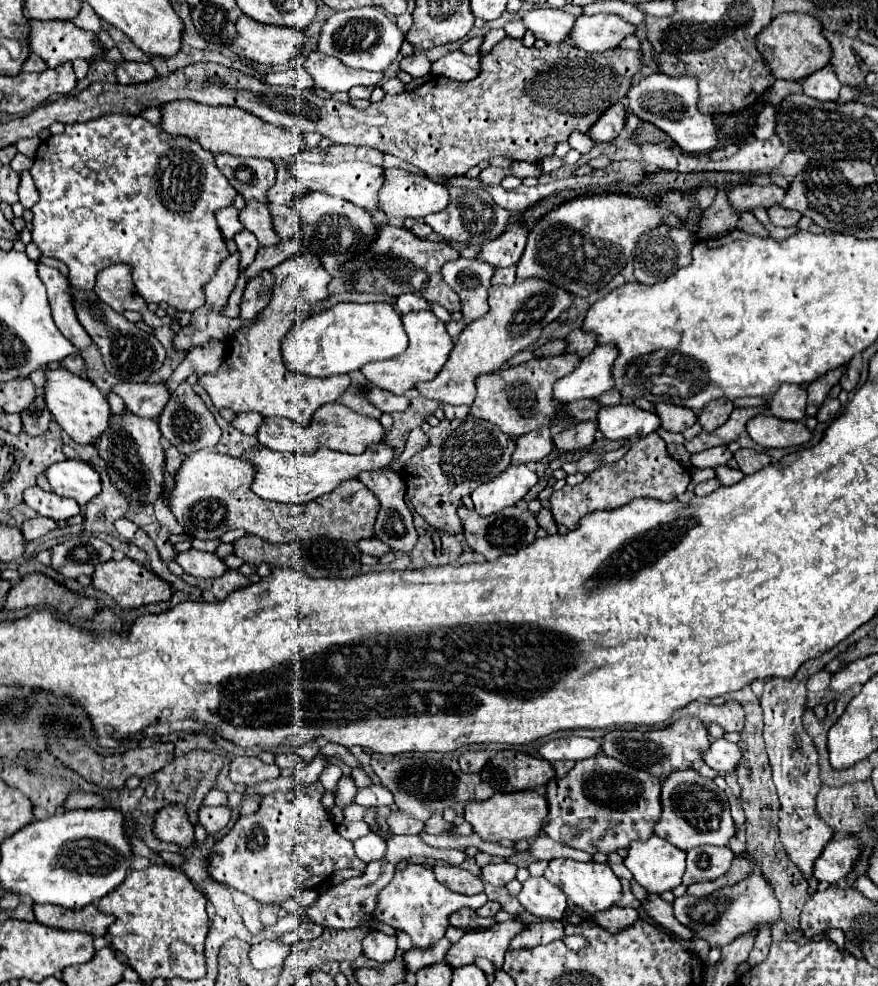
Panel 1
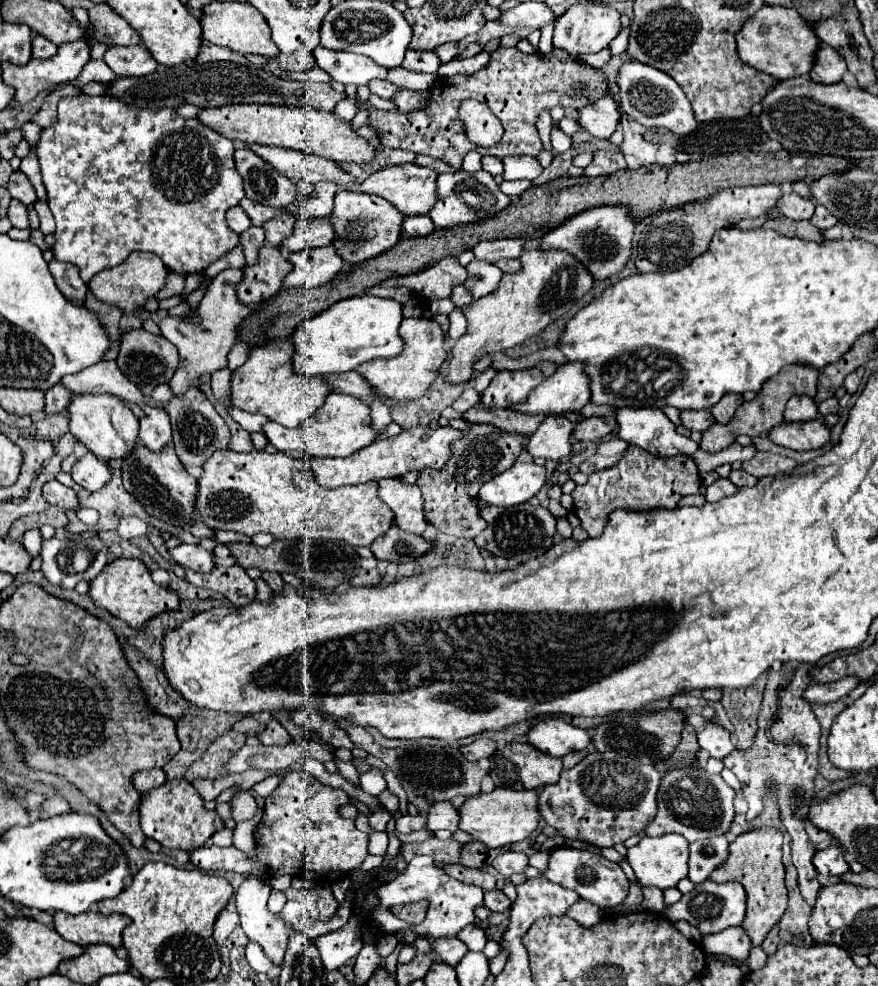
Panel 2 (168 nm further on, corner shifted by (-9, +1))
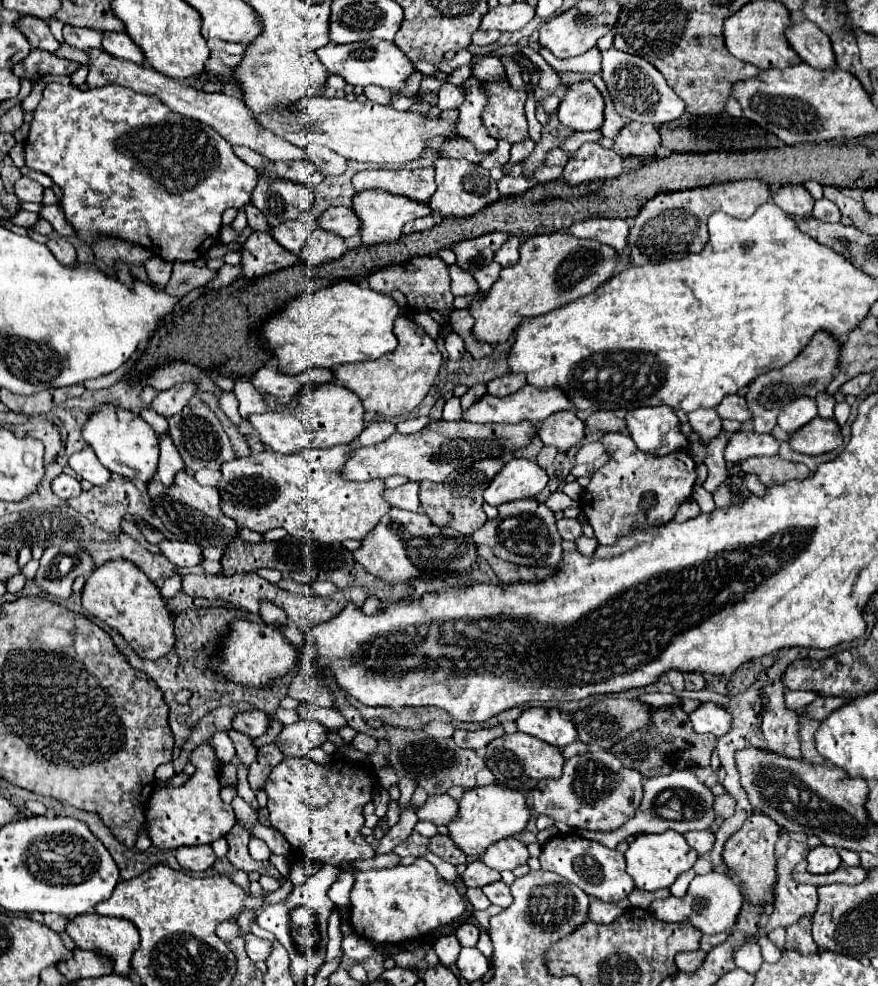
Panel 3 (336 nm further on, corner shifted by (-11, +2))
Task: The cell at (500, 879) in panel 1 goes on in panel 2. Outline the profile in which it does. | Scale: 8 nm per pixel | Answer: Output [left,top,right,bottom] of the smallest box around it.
[493,851,529,877]

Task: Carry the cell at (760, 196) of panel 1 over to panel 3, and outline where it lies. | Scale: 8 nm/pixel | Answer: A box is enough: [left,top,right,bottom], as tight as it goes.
[629,180,769,264]

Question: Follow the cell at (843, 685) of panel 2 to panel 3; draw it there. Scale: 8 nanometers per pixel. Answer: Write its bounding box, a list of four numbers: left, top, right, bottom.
[785,690,817,712]

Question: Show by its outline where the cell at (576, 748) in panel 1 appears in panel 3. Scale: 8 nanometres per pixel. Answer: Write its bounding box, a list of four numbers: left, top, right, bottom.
[517,708,577,748]

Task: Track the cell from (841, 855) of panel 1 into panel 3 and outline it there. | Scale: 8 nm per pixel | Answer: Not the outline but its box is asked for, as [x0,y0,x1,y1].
[807,846,841,874]

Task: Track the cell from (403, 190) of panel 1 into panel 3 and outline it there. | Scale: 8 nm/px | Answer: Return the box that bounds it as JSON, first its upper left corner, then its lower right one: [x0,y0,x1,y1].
[351,170,435,204]

